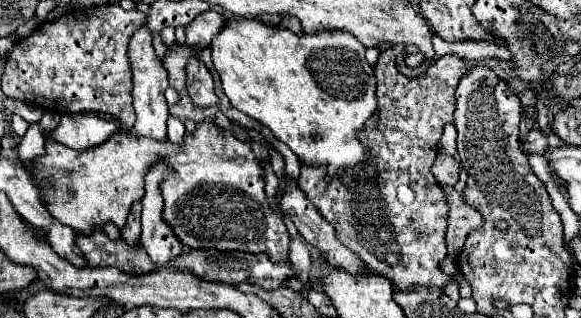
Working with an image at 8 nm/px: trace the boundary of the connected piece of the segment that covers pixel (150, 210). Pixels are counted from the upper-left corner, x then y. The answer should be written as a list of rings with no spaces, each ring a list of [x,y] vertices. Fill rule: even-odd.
[[[158,160],[148,168],[148,174],[144,178],[146,194],[142,198],[140,242],[156,266],[164,266],[184,252],[184,244],[180,244],[178,236],[172,232],[172,228],[168,228],[168,222],[162,216],[164,198],[160,194],[160,184],[172,172],[174,172],[172,166],[168,166],[164,160]]]

